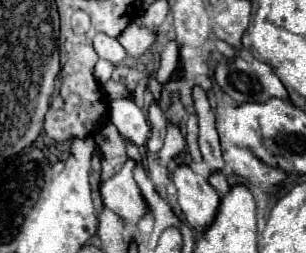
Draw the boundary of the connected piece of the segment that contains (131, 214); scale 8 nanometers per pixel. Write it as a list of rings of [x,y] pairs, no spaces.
[[[128,158],[120,173],[110,177],[108,181],[102,181],[100,183],[100,199],[108,209],[112,209],[122,219],[138,223],[138,219],[146,211],[146,203],[132,177],[134,165],[136,165],[136,161]]]

